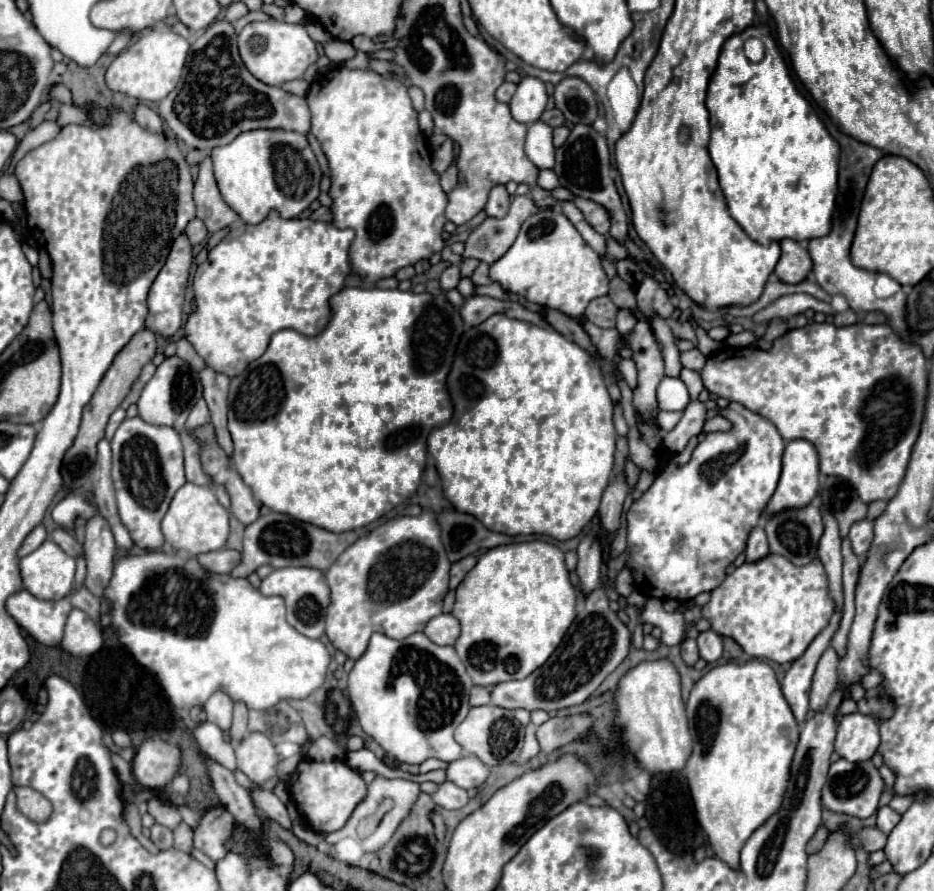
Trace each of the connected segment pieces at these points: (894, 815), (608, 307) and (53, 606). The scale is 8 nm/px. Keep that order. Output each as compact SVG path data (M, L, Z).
M881 807L877 811L877 827L881 827L881 831L885 831L885 835L889 835L899 821L901 821L901 815L897 811L893 811L891 807Z
M605 295L605 297L597 297L589 303L585 317L599 327L615 327L615 313L617 313L615 303Z
M21 589L5 601L5 609L39 643L59 645L71 603L67 599L43 601Z

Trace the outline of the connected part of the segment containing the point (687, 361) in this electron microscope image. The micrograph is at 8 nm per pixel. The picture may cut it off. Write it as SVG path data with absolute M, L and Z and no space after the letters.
M689 349L689 351L683 351L681 353L681 363L683 367L687 369L693 369L693 371L699 371L703 365L705 365L707 357L699 351L699 349Z

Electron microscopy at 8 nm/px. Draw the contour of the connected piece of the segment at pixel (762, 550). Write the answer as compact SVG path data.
M757 525L747 539L747 547L745 547L745 557L749 563L761 561L765 555L769 555L769 543L765 539L765 531L761 525Z

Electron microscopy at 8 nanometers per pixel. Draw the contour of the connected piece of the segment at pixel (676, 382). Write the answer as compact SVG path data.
M665 377L657 387L657 403L663 411L683 411L688 399L687 385L681 379Z

